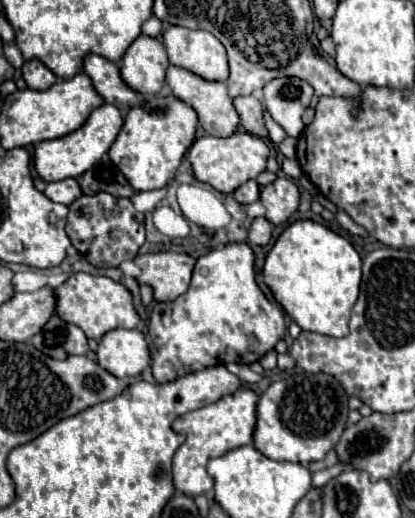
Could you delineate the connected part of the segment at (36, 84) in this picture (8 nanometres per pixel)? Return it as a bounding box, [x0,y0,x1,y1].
[21,59,57,89]

